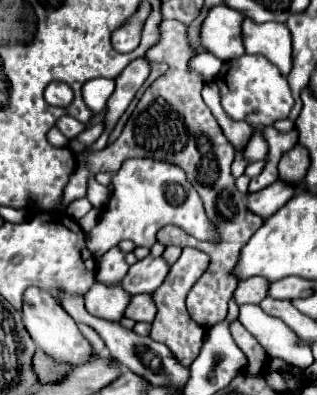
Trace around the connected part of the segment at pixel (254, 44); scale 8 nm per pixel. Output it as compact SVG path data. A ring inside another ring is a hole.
M244 18L242 30L246 52L264 56L266 60L280 68L282 76L288 76L292 68L292 42L286 24L278 22L254 24L250 18Z

